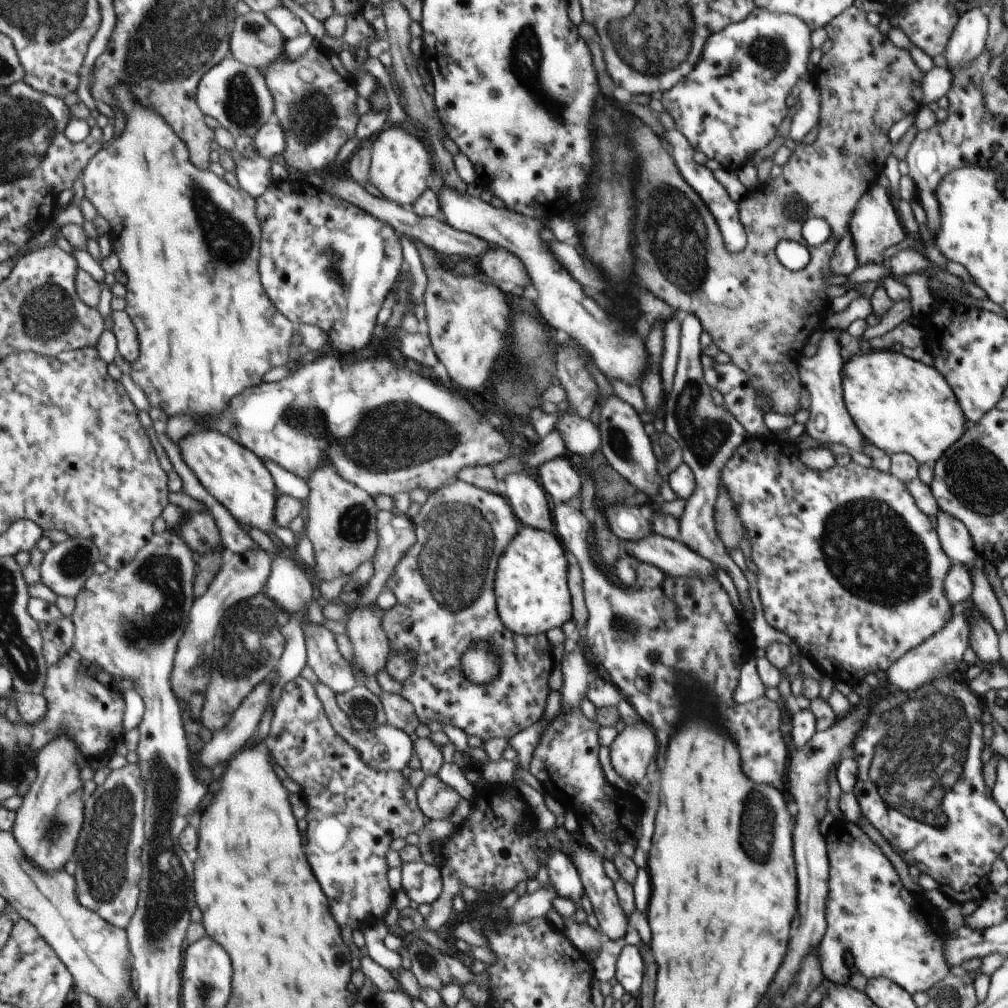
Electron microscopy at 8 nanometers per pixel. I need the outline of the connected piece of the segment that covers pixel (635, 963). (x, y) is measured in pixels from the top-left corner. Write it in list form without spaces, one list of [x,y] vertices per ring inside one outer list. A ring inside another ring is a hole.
[[[622,945],[620,953],[617,955],[614,977],[616,981],[628,992],[631,997],[637,1000],[639,986],[641,986],[641,976],[643,973],[642,956],[639,955],[638,948],[634,945]]]

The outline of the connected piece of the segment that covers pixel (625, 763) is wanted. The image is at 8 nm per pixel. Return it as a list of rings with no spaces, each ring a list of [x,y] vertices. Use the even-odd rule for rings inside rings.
[[[641,720],[625,726],[608,748],[614,772],[637,789],[637,782],[645,776],[647,764],[655,752],[655,736],[651,727]]]

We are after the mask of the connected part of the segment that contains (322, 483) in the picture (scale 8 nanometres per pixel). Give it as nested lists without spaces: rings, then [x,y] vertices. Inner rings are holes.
[[[331,463],[319,465],[310,477],[303,478],[308,488],[309,500],[308,521],[306,534],[313,544],[314,560],[317,578],[323,581],[330,581],[355,572],[363,562],[372,561],[378,549],[378,514],[380,513],[374,496],[363,490],[354,482],[349,482]]]

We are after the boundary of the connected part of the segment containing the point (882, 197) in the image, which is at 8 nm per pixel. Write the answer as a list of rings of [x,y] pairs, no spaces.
[[[874,183],[867,192],[859,198],[857,208],[850,218],[848,234],[851,235],[852,243],[855,249],[855,258],[858,265],[866,265],[875,263],[881,265],[884,262],[883,250],[897,244],[899,240],[903,240],[903,228],[897,222],[895,210],[889,202],[887,192],[883,190],[883,186]]]

